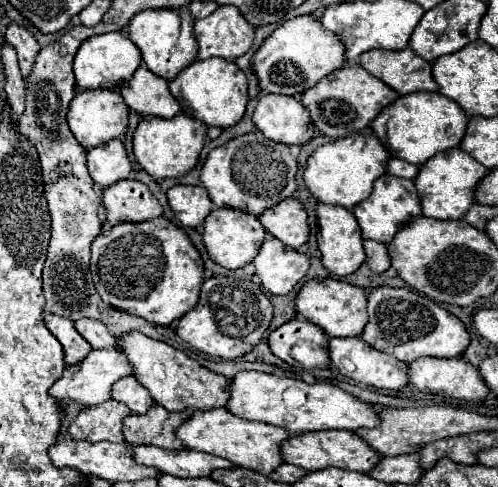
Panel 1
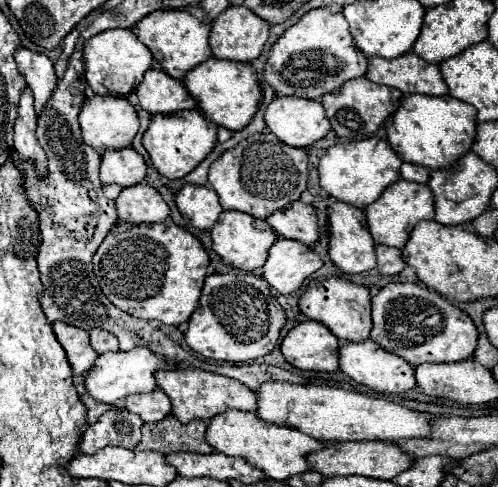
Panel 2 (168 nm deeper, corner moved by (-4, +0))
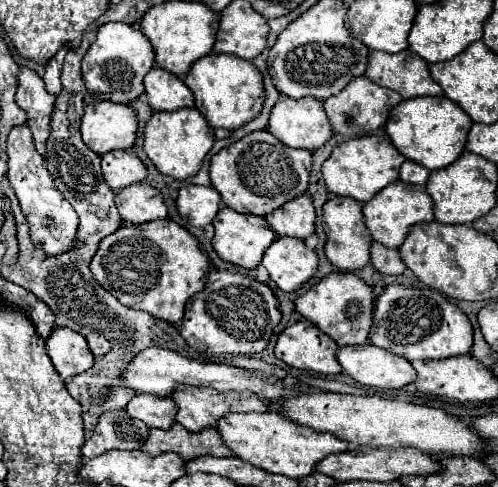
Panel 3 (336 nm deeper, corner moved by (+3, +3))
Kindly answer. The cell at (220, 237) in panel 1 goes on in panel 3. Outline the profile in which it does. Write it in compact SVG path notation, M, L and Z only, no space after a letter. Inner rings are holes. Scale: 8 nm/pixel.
M223 207L217 217L213 219L213 227L215 227L215 237L213 237L213 249L217 251L217 255L227 261L233 263L237 267L243 269L257 269L261 265L263 253L267 251L267 247L275 241L275 233L273 229L267 225L267 221L259 215L243 215L237 213L229 207Z

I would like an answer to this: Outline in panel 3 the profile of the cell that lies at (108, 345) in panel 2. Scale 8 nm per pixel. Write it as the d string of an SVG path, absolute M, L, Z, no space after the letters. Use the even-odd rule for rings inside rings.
M99 333L87 335L87 343L89 343L89 349L91 349L91 353L95 357L103 357L109 351L109 341L103 335L99 335Z

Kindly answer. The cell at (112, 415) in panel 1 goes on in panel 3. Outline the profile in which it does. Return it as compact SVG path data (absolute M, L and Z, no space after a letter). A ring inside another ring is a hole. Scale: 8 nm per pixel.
M123 409L103 413L91 439L83 445L83 457L93 459L111 449L141 449L149 429L143 421L129 417Z

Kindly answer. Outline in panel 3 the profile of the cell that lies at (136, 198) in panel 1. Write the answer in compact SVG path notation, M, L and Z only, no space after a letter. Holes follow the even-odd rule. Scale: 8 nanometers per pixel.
M135 183L121 189L115 197L117 209L125 223L149 223L167 217L163 195L149 183Z

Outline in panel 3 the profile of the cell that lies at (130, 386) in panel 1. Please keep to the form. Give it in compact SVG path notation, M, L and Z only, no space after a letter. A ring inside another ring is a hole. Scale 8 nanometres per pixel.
M135 395L127 405L127 413L151 429L169 429L175 423L177 405L171 397Z

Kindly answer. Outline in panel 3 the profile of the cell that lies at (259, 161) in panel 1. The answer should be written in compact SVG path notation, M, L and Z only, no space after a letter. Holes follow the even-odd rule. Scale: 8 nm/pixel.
M255 131L245 135L241 141L235 141L223 147L217 155L211 157L211 185L219 191L221 201L239 211L253 215L269 215L279 209L283 203L303 195L309 185L311 173L311 151L291 149L283 145L269 131Z

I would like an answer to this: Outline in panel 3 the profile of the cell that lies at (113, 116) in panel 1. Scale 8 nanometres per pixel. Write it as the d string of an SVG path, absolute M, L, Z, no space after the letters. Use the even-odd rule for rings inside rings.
M89 103L85 105L81 135L85 145L97 155L115 149L131 149L137 139L137 113L121 103Z

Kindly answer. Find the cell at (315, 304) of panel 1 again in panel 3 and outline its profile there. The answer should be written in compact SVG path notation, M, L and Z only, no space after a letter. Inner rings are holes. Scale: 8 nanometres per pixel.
M329 273L307 293L299 295L295 305L307 321L327 333L339 347L369 343L369 329L373 323L373 289L355 273Z

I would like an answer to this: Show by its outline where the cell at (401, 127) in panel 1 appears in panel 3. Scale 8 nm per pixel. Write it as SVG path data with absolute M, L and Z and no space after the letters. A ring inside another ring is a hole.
M417 97L401 101L389 115L385 131L393 145L409 161L425 165L427 169L443 169L451 165L467 145L467 133L471 129L471 117L447 97Z

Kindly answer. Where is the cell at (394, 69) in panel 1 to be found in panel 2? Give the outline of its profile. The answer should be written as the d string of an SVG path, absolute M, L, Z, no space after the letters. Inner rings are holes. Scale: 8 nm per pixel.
M406 52L394 60L370 56L366 78L376 84L398 88L402 94L448 94L448 86L440 76L440 68L422 60L414 52Z

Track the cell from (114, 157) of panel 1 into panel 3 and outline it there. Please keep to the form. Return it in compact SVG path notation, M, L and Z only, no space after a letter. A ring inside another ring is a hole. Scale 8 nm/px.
M113 151L103 155L103 177L113 191L139 183L147 177L147 167L135 153L127 151Z

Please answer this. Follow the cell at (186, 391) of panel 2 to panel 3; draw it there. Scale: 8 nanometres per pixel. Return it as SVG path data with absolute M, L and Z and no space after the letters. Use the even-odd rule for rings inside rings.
M187 387L173 393L173 401L179 407L177 423L191 433L217 427L217 421L225 413L265 413L267 405L253 393L219 393L211 387Z

